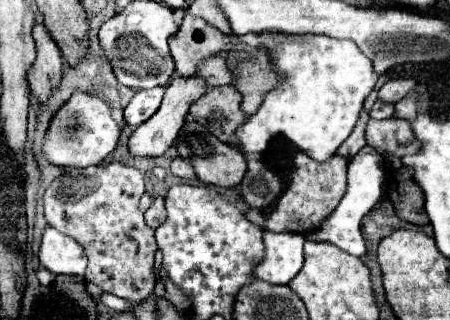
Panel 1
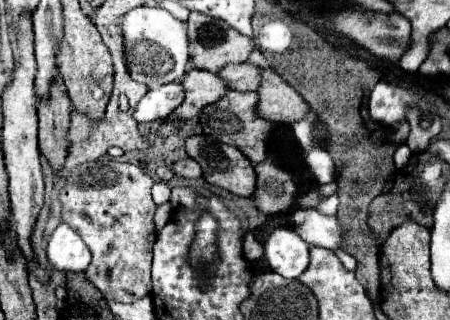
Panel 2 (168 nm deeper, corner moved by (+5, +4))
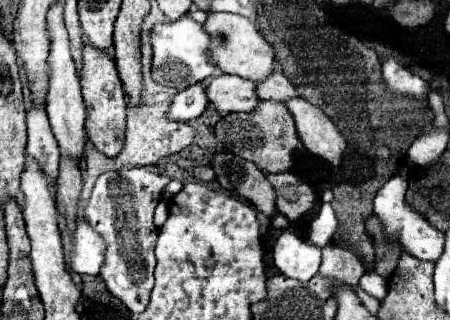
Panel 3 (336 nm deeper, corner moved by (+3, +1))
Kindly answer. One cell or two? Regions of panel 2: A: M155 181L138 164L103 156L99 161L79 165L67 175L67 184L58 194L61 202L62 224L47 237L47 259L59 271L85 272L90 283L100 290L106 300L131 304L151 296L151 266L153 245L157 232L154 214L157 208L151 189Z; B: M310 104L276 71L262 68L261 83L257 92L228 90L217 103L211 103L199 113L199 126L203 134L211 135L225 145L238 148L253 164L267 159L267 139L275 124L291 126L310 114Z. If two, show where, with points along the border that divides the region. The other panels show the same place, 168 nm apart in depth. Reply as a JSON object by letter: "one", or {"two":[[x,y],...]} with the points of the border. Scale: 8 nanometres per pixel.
{"A":{"two":[[63,222],[69,224],[77,232],[91,253],[91,260],[86,271]]},"B":{"two":[[257,92],[256,111],[263,118],[270,120],[274,124]]}}

